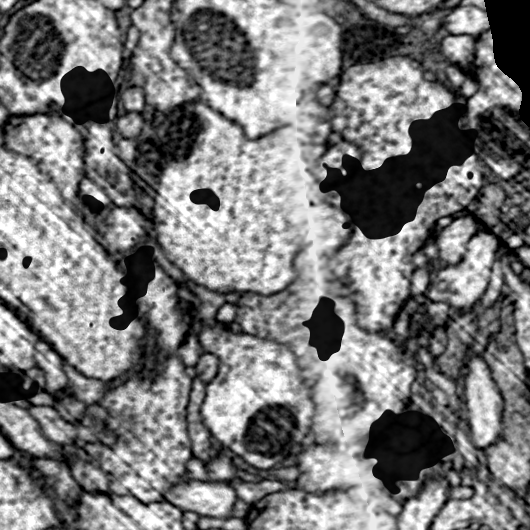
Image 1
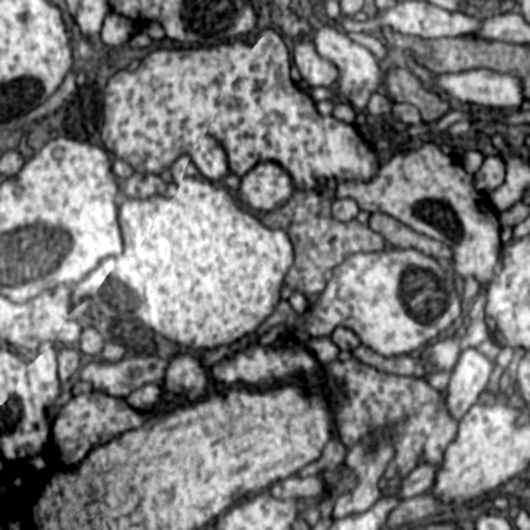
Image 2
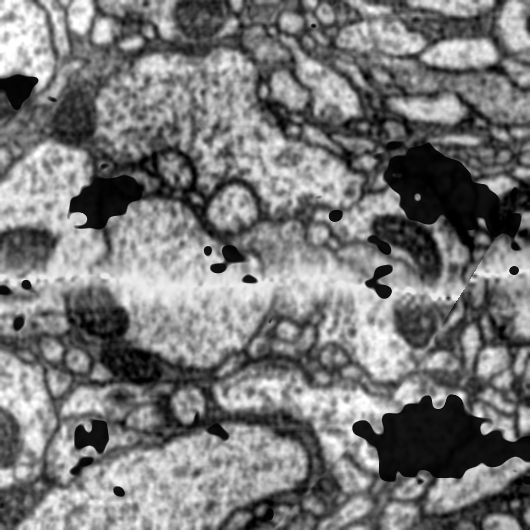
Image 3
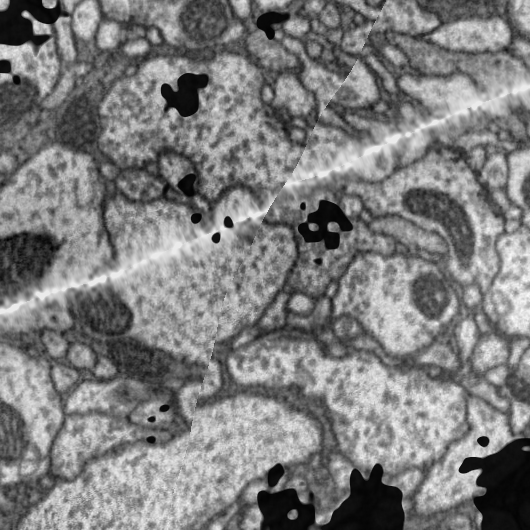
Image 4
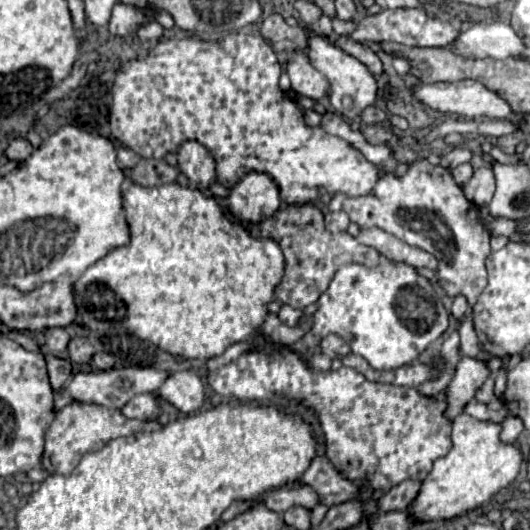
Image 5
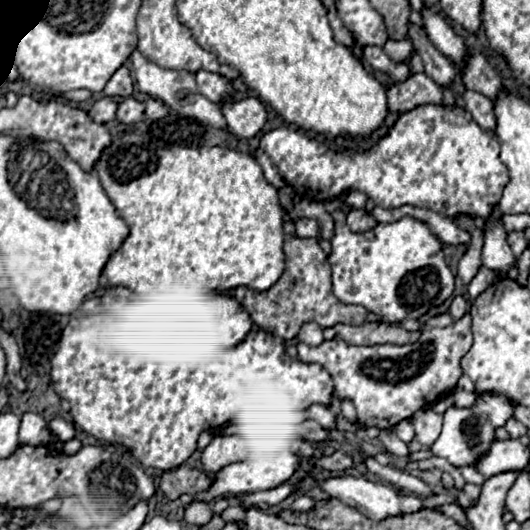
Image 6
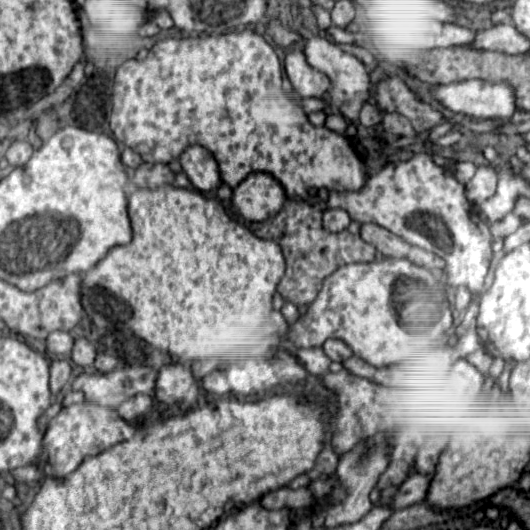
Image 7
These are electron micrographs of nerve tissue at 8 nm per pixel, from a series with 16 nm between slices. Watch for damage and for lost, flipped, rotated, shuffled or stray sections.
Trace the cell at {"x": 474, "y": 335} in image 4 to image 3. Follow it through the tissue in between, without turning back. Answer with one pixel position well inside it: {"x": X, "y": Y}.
{"x": 471, "y": 339}

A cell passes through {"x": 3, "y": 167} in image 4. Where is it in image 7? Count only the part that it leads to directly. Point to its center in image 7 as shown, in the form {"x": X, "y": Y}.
{"x": 20, "y": 153}

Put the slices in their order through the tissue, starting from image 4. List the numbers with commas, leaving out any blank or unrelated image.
4, 3, 6, 5, 1, 2, 7

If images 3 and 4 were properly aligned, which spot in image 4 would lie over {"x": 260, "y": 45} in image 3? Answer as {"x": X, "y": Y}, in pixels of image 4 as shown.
{"x": 265, "y": 50}

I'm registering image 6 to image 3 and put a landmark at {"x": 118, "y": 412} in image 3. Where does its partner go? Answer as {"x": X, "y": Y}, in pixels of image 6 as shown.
{"x": 188, "y": 81}

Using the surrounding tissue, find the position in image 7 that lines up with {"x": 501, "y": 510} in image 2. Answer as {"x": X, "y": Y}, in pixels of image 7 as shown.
{"x": 492, "y": 521}

